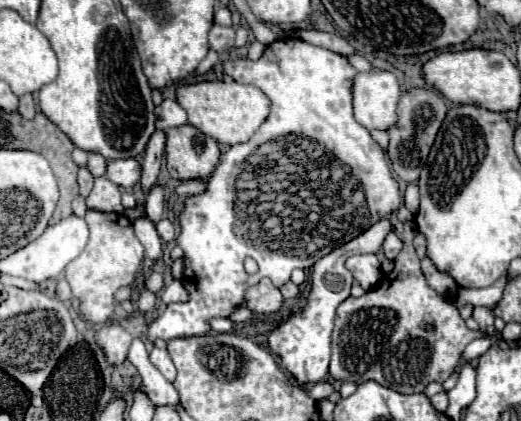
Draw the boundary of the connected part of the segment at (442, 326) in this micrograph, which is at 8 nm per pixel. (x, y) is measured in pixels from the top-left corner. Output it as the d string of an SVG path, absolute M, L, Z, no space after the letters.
M407 220L403 224L403 250L395 258L395 268L375 290L353 298L349 296L337 306L335 328L333 328L333 356L329 372L337 380L351 380L363 384L367 380L375 380L385 388L391 388L401 394L419 394L431 382L445 382L449 374L455 372L461 352L465 346L483 336L481 330L469 330L465 320L461 318L457 306L451 298L437 294L425 280L419 264L419 256L413 248L413 236L417 232L417 224Z

